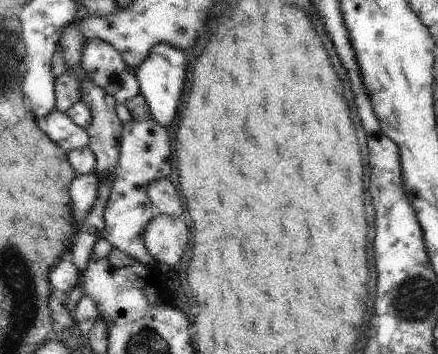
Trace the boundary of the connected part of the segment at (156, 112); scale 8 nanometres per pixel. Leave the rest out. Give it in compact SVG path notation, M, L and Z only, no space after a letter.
M156 45L149 52L147 59L136 69L135 75L140 83L140 93L144 95L149 105L148 116L153 117L159 125L169 127L179 111L177 107L181 103L187 75L187 57L170 45Z

